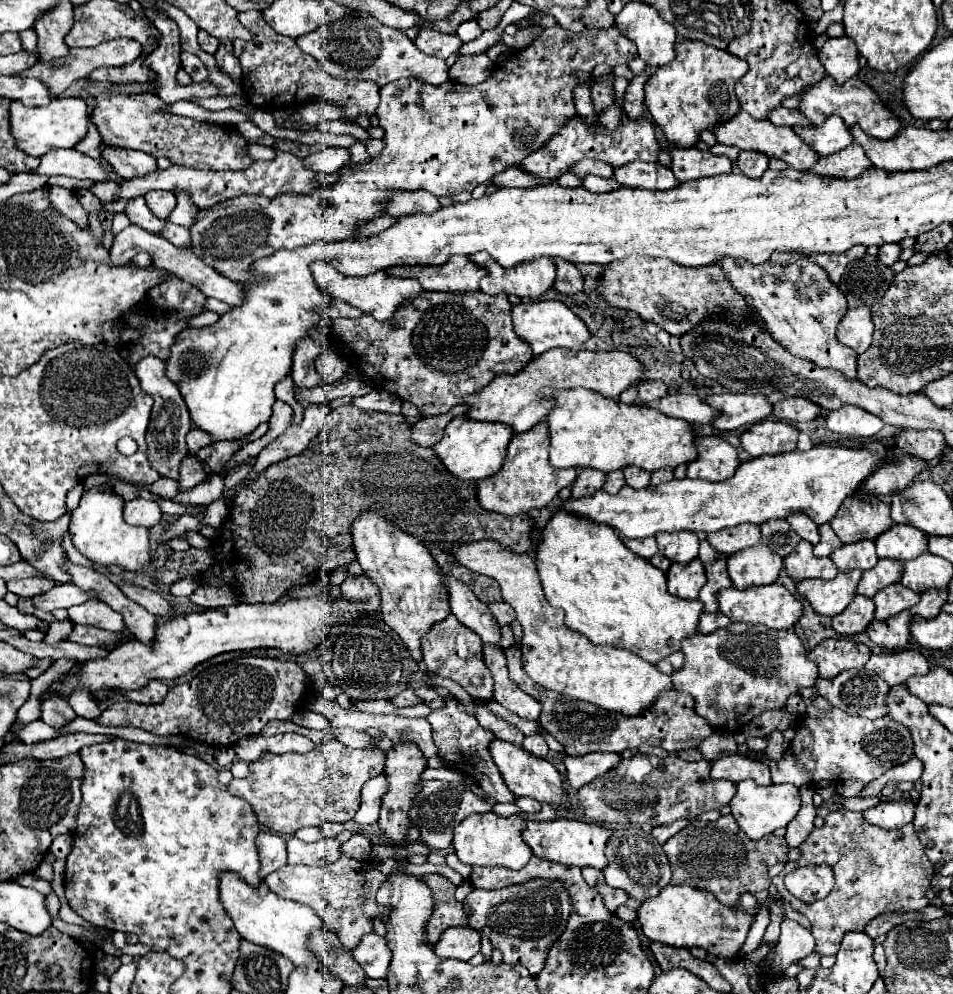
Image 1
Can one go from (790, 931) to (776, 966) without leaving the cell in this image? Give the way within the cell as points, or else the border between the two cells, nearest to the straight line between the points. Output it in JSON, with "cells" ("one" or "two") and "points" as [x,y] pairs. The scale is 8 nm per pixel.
{"cells":"one","points":[[777,962]]}

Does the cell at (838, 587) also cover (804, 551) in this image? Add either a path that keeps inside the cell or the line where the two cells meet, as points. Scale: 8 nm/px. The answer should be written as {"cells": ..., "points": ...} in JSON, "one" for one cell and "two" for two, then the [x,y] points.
{"cells":"two","points":[[796,583],[800,582],[801,580],[806,580],[809,578],[822,578],[823,580],[833,580],[833,578],[837,577],[837,574],[839,572]]}

